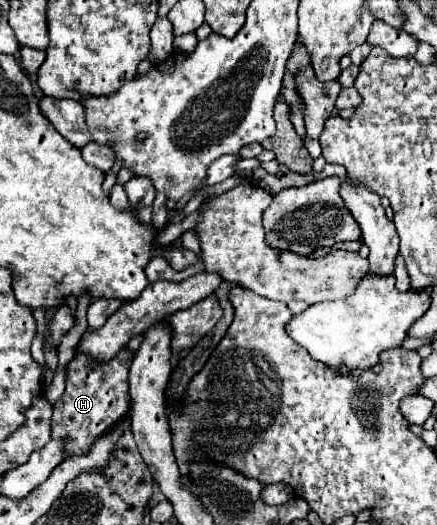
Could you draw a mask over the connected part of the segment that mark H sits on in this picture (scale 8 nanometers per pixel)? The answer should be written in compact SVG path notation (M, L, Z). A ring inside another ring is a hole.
M123 348L111 362L91 362L89 356L77 354L67 366L67 386L63 396L53 404L53 438L63 440L65 458L75 454L87 454L91 444L115 428L129 412L129 394L127 394L127 372L133 360L133 352Z

